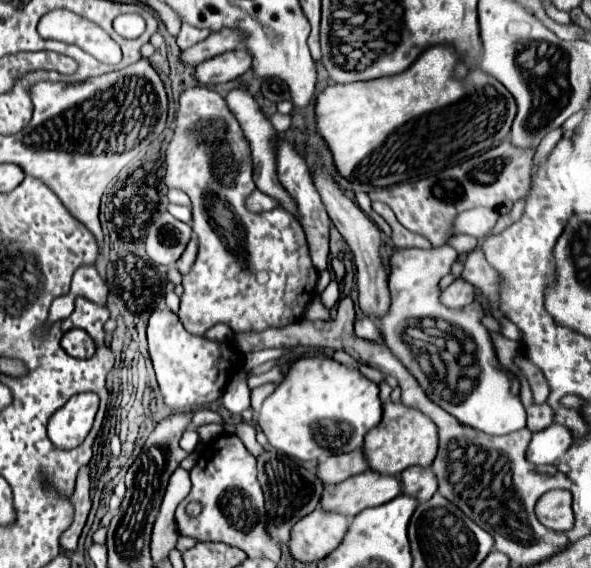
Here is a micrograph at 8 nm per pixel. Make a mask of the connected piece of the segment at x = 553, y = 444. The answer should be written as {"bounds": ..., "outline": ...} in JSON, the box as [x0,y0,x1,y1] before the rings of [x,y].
{"bounds":[526,424,572,466],"outline":[[[552,424],[546,430],[536,432],[532,436],[526,458],[528,458],[528,462],[538,464],[538,466],[558,464],[564,460],[564,454],[570,446],[572,446],[570,432],[566,432],[566,428],[562,428],[558,424]]]}

